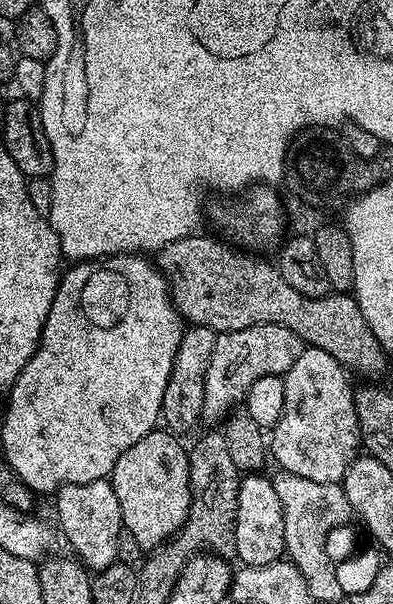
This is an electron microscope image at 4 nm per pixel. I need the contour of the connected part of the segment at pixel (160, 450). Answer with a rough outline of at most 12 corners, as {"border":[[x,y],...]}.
{"border":[[158,427],[111,480],[143,551],[185,524],[189,454]]}

